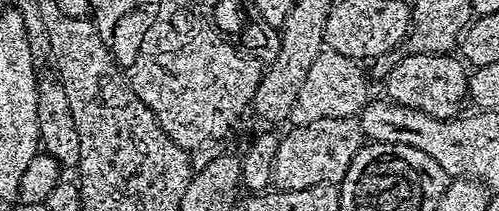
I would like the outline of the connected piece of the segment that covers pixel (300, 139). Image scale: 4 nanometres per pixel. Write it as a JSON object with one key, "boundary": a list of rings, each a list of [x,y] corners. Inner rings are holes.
{"boundary":[[[356,117],[323,119],[304,127],[293,126],[291,130],[288,136],[285,134],[280,140],[272,170],[272,183],[278,191],[301,191],[310,189],[310,185],[323,183],[339,185],[346,177],[346,169],[350,169],[350,161],[354,161],[366,139]]]}

